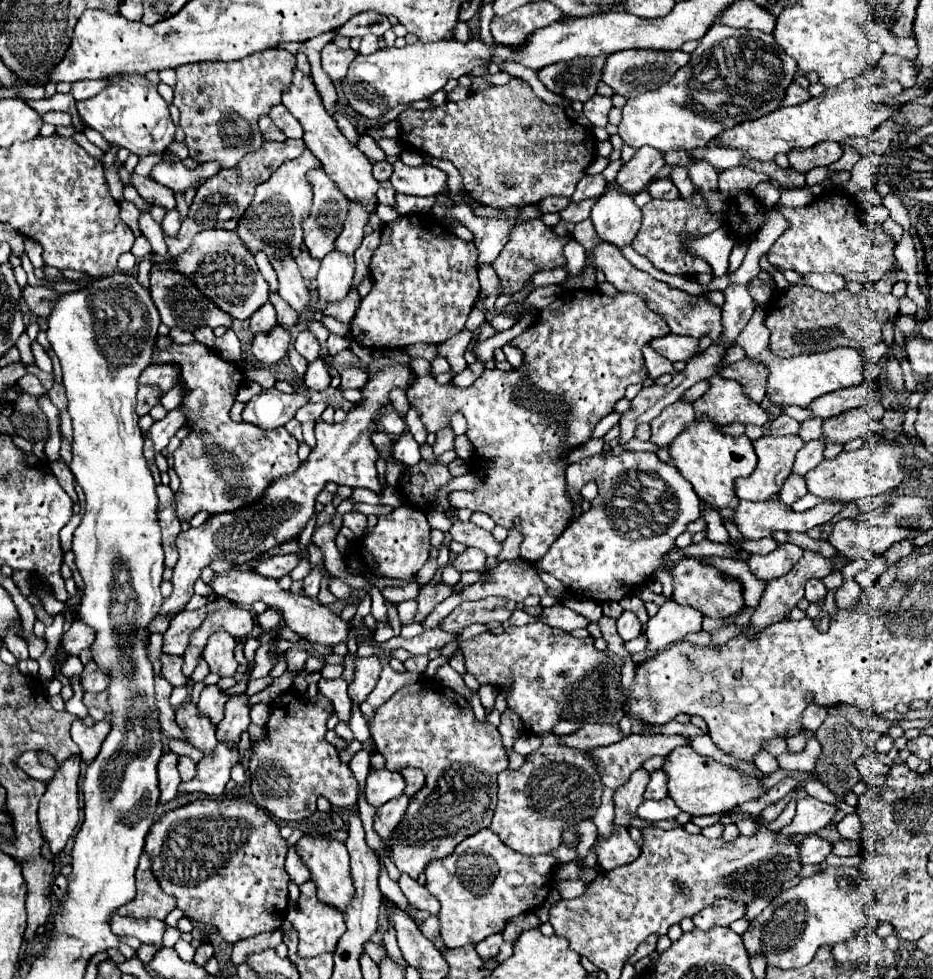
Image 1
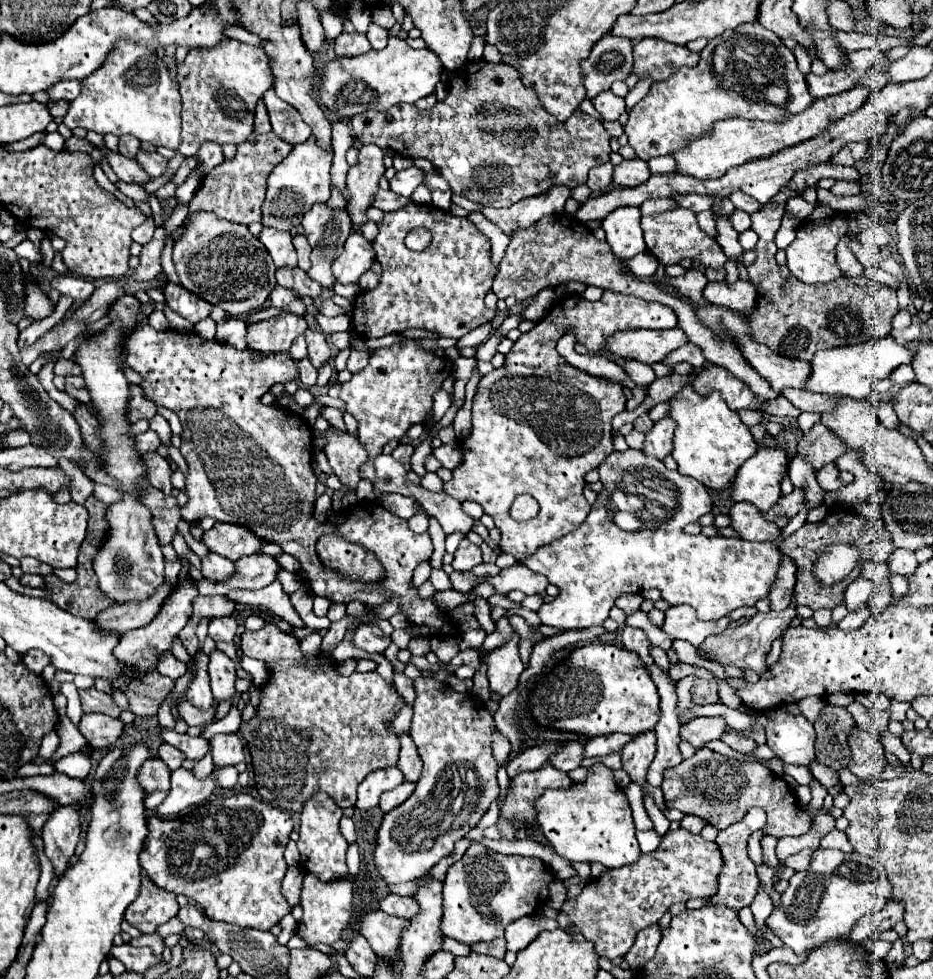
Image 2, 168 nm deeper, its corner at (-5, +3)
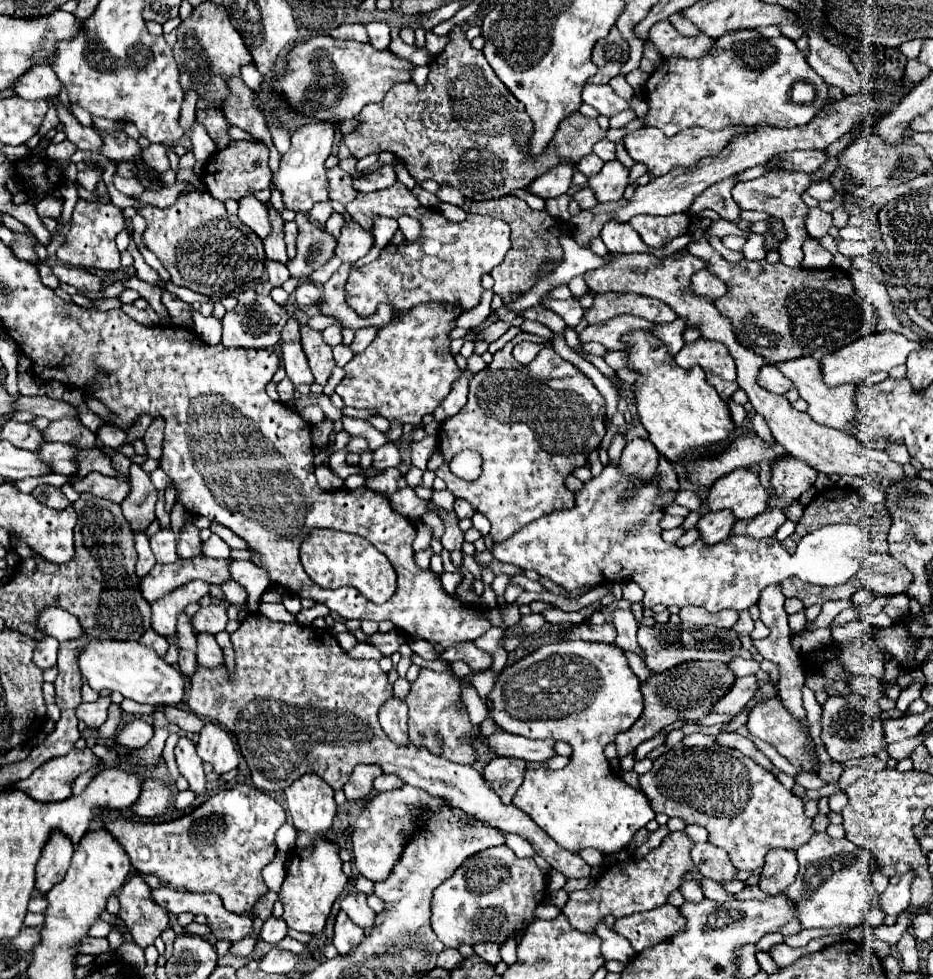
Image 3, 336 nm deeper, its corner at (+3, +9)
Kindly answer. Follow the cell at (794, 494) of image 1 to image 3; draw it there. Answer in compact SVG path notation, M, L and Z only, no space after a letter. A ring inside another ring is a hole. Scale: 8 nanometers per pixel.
M769 509L763 511L761 515L757 515L751 521L737 521L731 535L749 535L753 539L765 539L765 537L773 537L775 531L787 521L785 513L781 513L779 509Z

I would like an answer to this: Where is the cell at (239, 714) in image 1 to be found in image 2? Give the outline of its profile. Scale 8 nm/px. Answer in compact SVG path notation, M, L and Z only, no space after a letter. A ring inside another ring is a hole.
M215 735L211 739L211 755L215 765L235 765L243 761L243 741L237 735Z

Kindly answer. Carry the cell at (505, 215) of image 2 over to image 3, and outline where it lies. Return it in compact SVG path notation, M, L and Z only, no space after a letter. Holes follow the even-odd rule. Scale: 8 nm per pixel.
M561 163L555 165L553 169L549 169L545 175L541 175L539 179L535 179L529 189L535 195L543 195L543 199L551 199L551 197L559 197L563 193L567 193L571 189L571 179L573 179L573 163Z

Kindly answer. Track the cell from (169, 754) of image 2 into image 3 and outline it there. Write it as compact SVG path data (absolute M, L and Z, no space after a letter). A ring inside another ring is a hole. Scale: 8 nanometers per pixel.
M133 719L113 737L113 741L125 749L139 749L145 747L151 741L151 737L153 737L153 727L143 719Z

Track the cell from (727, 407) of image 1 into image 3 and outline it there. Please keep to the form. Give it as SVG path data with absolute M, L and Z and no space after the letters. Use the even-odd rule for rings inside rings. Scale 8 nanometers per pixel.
M697 339L693 343L687 343L675 355L675 363L683 369L701 365L707 373L707 381L713 383L723 401L727 401L737 391L735 363L733 359L729 359L729 351L725 351L721 343L713 343L707 339Z

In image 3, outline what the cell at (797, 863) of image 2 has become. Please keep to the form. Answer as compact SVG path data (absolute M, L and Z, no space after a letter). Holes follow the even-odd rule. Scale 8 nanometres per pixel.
M773 849L765 857L765 865L759 875L759 889L767 895L779 895L785 887L789 887L789 883L793 883L797 871L799 865L793 851Z

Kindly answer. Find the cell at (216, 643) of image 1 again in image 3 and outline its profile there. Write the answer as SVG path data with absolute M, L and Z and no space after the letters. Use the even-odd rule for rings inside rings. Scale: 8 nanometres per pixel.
M209 605L209 607L201 607L195 615L193 615L193 629L195 631L205 631L205 633L221 633L225 631L227 625L227 611L223 605Z

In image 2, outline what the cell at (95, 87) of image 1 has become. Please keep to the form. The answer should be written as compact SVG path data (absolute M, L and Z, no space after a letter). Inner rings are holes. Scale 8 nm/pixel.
M73 79L73 81L61 81L53 87L47 89L49 97L53 101L59 101L59 99L67 99L67 101L73 101L75 97L79 97L81 93L81 81L79 79Z

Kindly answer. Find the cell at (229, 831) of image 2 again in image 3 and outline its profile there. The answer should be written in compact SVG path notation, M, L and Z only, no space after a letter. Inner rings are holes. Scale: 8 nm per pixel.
M237 785L169 823L133 823L117 817L115 811L111 811L113 819L109 813L103 817L137 871L155 875L175 889L217 893L229 911L243 913L251 911L267 891L261 869L275 859L275 833L285 823L285 809L257 787Z

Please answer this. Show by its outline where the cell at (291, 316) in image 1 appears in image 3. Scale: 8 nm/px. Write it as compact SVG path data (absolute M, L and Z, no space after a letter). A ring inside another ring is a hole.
M267 201L267 209L269 209L269 221L271 221L271 233L269 237L263 239L263 245L265 245L265 253L267 253L267 259L271 261L281 261L281 263L287 263L287 253L285 253L285 241L283 241L283 219L281 219L281 213Z

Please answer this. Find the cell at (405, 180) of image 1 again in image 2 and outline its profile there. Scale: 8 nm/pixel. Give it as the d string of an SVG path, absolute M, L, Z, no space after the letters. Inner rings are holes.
M409 167L409 169L403 169L399 171L391 181L391 189L399 195L405 195L405 197L411 197L411 193L423 183L425 179L425 171L417 169L417 167Z

